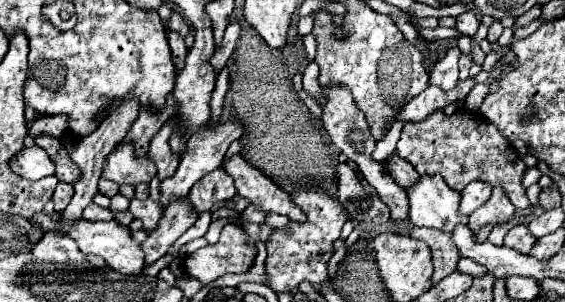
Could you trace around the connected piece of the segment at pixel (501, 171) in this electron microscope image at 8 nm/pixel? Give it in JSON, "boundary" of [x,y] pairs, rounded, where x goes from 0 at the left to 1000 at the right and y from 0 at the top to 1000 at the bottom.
{"boundary":[[[811,361],[798,384],[786,381],[782,368],[772,368],[761,387],[754,387],[754,401],[719,407],[715,427],[712,427],[712,447],[708,447],[701,500],[704,500],[704,513],[712,526],[726,533],[743,579],[772,579],[772,573],[779,573],[786,586],[789,613],[796,626],[804,626],[804,632],[818,632],[835,599],[858,599],[873,619],[874,613],[892,619],[896,646],[903,652],[903,666],[906,666],[906,679],[913,692],[931,692],[938,679],[938,666],[931,652],[931,626],[924,619],[924,579],[931,566],[927,533],[913,513],[910,487],[885,447],[885,434],[874,427],[874,414],[867,414],[867,407],[835,407],[835,377],[828,368]]]}

